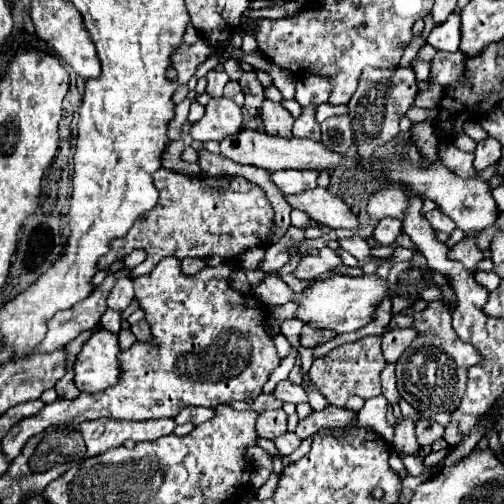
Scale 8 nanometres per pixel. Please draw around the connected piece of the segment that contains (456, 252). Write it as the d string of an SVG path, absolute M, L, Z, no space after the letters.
M466 234L452 250L450 250L450 258L458 260L460 264L464 264L464 268L474 270L476 264L484 258L482 250L476 246L476 236L478 234Z

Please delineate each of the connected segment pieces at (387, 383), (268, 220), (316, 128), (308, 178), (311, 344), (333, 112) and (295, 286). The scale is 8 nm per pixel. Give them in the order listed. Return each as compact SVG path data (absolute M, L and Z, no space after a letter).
M386 364L386 368L382 370L382 396L384 396L390 404L400 402L400 394L398 394L398 390L396 390L394 364Z
M160 168L154 174L154 186L160 192L156 208L152 208L144 218L140 218L140 222L136 222L136 226L132 226L132 230L124 238L118 238L116 242L112 242L108 254L104 254L104 258L100 258L98 270L110 268L112 262L122 260L136 248L146 250L146 254L148 254L148 258L140 266L136 266L136 276L142 276L142 274L150 274L154 270L154 266L166 256L174 256L174 258L182 260L186 256L208 258L208 256L218 254L222 258L232 260L234 256L238 256L240 252L244 252L248 248L268 246L270 236L272 236L272 226L274 226L274 210L272 210L266 194L262 192L262 188L248 182L246 178L238 178L238 176L190 178L190 176Z
M306 106L302 116L294 122L292 134L296 138L310 138L320 142L320 124L314 120L314 106Z
M280 170L272 174L272 180L282 190L282 194L296 194L316 186L320 170Z
M310 326L302 328L302 336L300 336L300 344L304 348L316 348L328 340L332 340L336 334L334 332L326 332L326 330L314 330Z
M320 104L320 106L316 108L316 120L318 120L318 122L324 122L326 118L330 118L330 116L340 116L340 114L344 114L344 112L348 112L348 108L346 108L346 106Z
M278 273L278 276L282 278L286 284L294 291L294 292L301 292L304 290L304 288L307 288L314 280L310 281L303 281L303 280L298 280L294 275L292 274L285 274L282 275Z

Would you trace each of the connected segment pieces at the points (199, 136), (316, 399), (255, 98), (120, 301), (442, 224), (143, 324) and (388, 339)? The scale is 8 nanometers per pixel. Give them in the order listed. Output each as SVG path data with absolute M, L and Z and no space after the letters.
M212 98L206 104L204 116L192 124L190 136L200 142L222 140L240 132L242 126L242 108L228 98Z
M304 380L302 381L301 386L303 387L303 389L308 394L308 397L309 397L308 402L314 411L323 410L324 408L326 408L328 406L326 399L319 392L311 391L307 387L307 384L305 383Z
M246 72L242 74L242 78L238 80L240 88L244 90L246 94L246 102L244 102L244 108L248 108L248 112L252 116L260 116L260 106L264 102L264 88L260 86L258 78L254 72Z
M120 278L116 280L114 288L108 292L108 306L112 310L124 312L130 302L134 300L134 288L132 288L132 280L130 278Z
M438 208L432 210L432 212L428 212L426 218L434 226L434 230L438 230L438 232L448 232L450 234L456 228L456 224L442 210L438 210Z
M140 320L138 324L132 324L130 330L134 332L134 336L140 340L140 342L146 342L150 338L150 326L146 320Z
M394 328L394 330L384 332L382 334L382 354L386 362L396 362L414 338L416 338L414 328Z

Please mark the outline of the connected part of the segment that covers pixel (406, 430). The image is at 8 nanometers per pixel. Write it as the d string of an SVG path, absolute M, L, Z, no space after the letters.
M404 418L396 426L396 436L394 436L392 446L400 454L416 454L420 450L420 444L414 438L414 422L410 418Z

